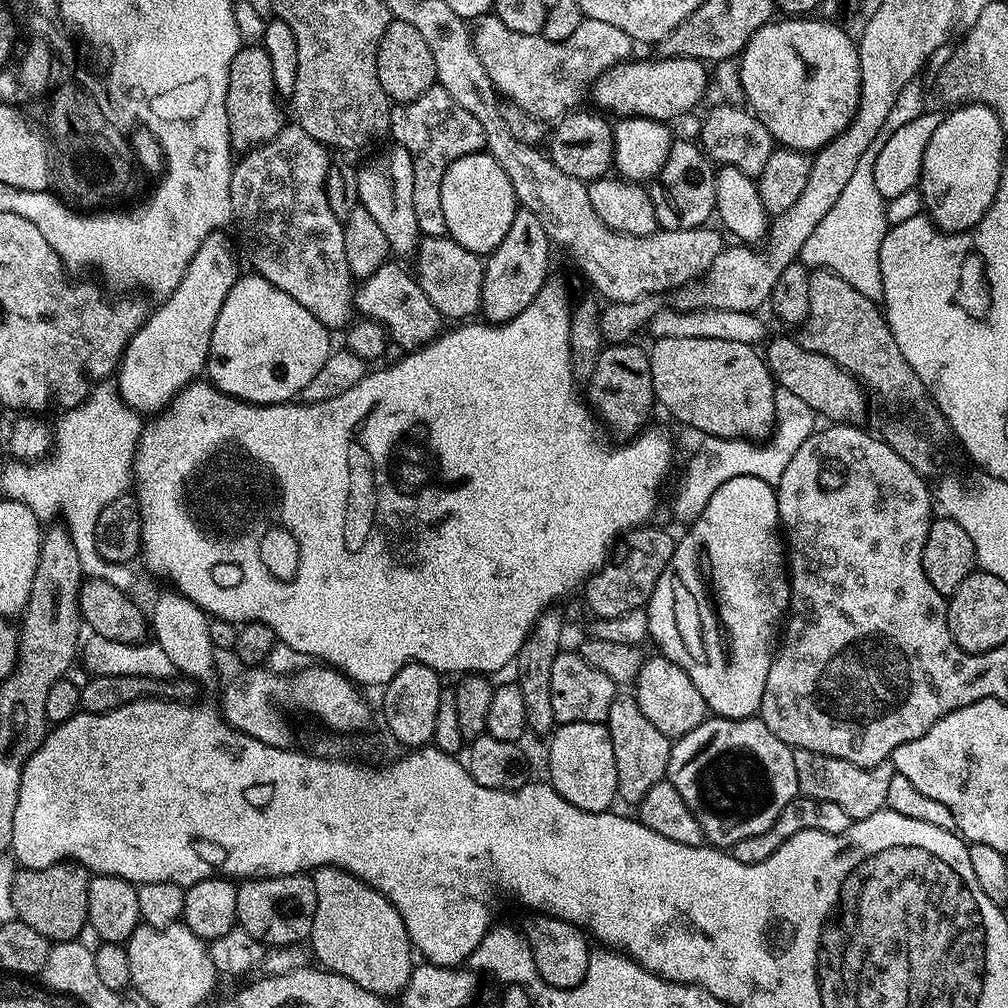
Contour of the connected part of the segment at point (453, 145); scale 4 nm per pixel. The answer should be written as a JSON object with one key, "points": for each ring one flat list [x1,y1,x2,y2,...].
{"points":[[433,86,426,94,393,107,390,136,410,150,414,162,414,215,421,237,447,236,446,214,442,214,442,178,446,178,446,170,458,158,485,151,484,131,478,118,470,110,462,110,444,88]]}

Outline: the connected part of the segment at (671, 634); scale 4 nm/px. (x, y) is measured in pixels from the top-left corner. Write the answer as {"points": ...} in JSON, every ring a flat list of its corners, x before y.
{"points":[[740,476,723,482,722,486,715,491,714,496,710,498,710,502,707,503,701,516,690,525,690,530,685,532,688,533,676,540,674,554,670,558,666,570,662,570,662,578,658,578,658,586,654,586,654,594,648,599,646,605,648,635,651,643,654,642,660,647,657,649,667,660,674,661,678,666,682,666,682,670,686,670,686,674,690,674,690,682,694,682,694,686,698,686,698,694,702,694,702,698,708,704,709,713,725,716,731,720,747,720,759,713,762,690,766,690,766,674,770,674,774,645,778,640,778,629,790,611,792,598,792,585,790,572,786,567,786,548,782,543,782,525,778,514,775,487,754,477]]}

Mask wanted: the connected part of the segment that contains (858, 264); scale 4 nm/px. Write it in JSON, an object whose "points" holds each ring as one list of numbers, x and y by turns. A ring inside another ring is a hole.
{"points":[[919,81,907,83,897,101,890,106,889,116,884,125,877,131,869,148,865,149,861,160,857,163,852,177,846,182,845,189,839,194,834,206,826,217,818,222,818,227,806,238,806,244,800,255,801,263,812,270,830,271,838,274,844,281,850,283,854,290,865,294,871,301,881,303,884,299,881,276,881,246,882,239,889,230,886,214,887,203,874,183,875,163,883,147,896,131,903,125,924,113,924,90]]}

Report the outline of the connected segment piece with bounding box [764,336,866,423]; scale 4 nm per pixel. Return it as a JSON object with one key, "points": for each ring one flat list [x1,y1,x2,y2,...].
{"points":[[786,336,774,339,764,349,764,357,777,385,799,396,816,415,835,423,859,421,864,412,865,391,855,376,832,359,816,351,807,351,793,337]]}

